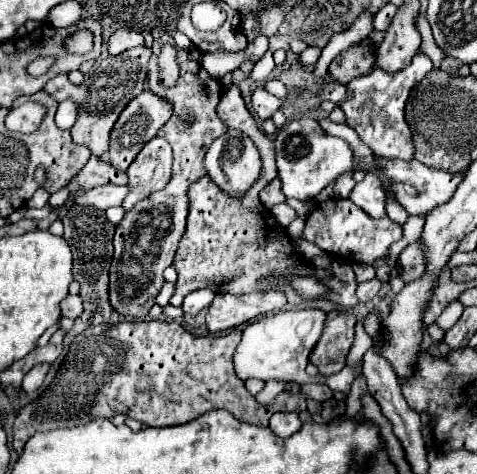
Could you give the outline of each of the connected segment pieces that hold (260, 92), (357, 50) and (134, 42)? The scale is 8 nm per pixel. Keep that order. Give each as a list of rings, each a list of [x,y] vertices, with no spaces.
[[[259,85],[253,93],[253,111],[261,117],[261,119],[269,119],[277,109],[281,107],[281,99],[267,93],[267,89],[263,85]]]
[[[359,43],[359,45],[351,45],[345,51],[341,51],[329,65],[329,75],[347,85],[351,79],[361,77],[361,75],[369,75],[373,71],[375,65],[375,53],[371,47]]]
[[[117,29],[111,37],[109,37],[109,55],[117,55],[117,53],[123,53],[125,49],[131,49],[131,47],[137,47],[145,43],[143,35],[137,33],[137,31],[131,31],[131,29]]]

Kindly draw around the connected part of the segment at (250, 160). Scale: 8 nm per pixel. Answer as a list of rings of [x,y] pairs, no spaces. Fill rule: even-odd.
[[[219,137],[205,155],[205,169],[211,181],[229,197],[241,199],[253,187],[261,173],[261,155],[249,137]]]

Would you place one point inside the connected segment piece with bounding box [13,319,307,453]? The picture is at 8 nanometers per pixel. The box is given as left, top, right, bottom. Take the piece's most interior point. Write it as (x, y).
(162, 375)

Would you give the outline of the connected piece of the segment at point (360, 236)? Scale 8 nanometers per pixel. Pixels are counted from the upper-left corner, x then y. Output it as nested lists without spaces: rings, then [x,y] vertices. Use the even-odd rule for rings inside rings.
[[[333,197],[319,203],[315,211],[307,217],[303,237],[335,257],[343,257],[351,263],[363,261],[367,265],[373,265],[373,261],[389,253],[389,245],[397,241],[397,237],[401,237],[401,225],[393,225],[393,221],[389,221],[387,217],[373,219],[353,201]]]

